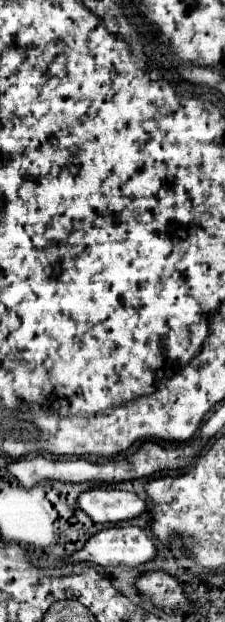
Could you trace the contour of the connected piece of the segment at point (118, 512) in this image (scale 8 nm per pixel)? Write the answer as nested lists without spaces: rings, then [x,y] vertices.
[[[111,486],[93,488],[79,496],[79,508],[99,524],[117,524],[125,520],[133,520],[141,516],[147,508],[145,500],[141,500],[133,492],[117,490]]]

